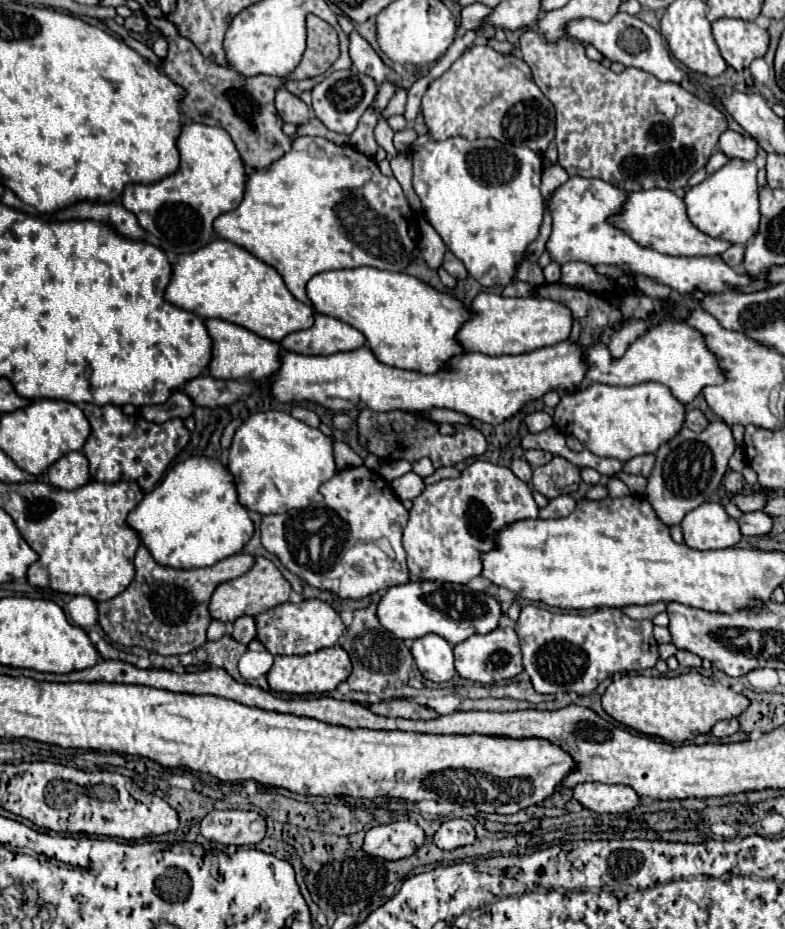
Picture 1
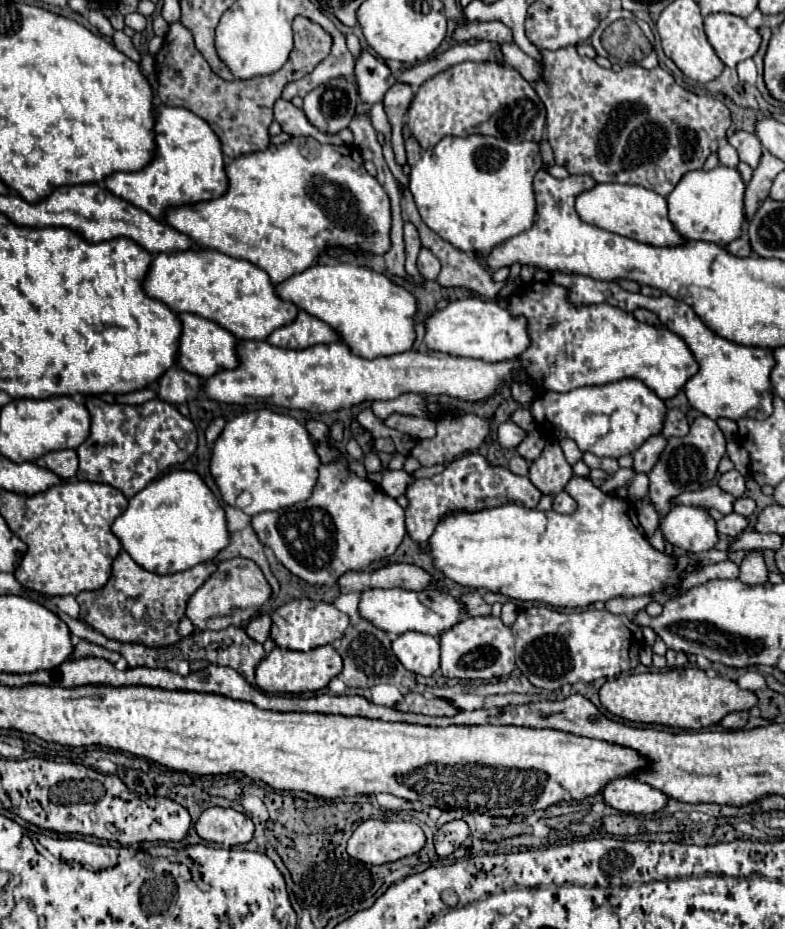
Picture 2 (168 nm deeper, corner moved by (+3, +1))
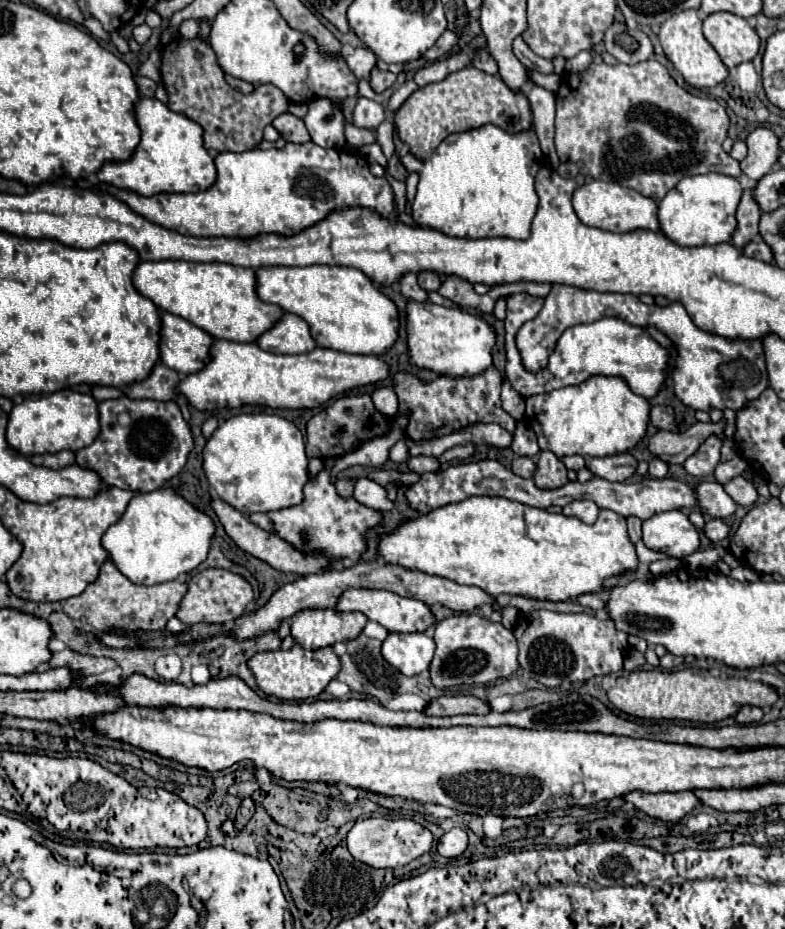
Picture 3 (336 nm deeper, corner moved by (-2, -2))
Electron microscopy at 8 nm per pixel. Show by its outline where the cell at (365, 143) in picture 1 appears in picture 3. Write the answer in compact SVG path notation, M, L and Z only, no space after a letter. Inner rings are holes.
M375 67L375 69L371 71L369 83L371 83L371 87L373 87L375 93L381 93L381 91L385 91L387 87L391 87L391 85L395 83L395 79L397 79L397 75L393 75L391 71L379 71L379 69Z

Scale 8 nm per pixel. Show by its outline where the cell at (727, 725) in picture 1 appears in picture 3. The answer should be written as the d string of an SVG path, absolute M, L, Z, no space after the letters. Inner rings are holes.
M745 705L745 707L741 707L741 711L737 713L737 721L739 721L739 723L743 723L743 725L759 723L761 719L763 719L763 711L761 711L761 707Z

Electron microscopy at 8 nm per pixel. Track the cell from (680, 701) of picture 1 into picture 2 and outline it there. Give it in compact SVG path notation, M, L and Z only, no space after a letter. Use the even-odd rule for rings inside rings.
M688 666L674 668L666 672L646 672L646 674L624 674L608 680L600 688L600 704L630 722L642 724L662 724L680 730L704 730L718 724L730 712L742 712L756 706L758 698L750 690L738 688L736 682L714 676L710 678L704 670Z

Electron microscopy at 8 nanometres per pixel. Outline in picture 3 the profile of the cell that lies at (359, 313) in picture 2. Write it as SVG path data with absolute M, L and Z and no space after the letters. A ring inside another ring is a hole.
M339 265L259 267L255 269L255 281L257 297L307 321L311 337L319 347L355 355L381 355L397 341L399 321L395 303L359 269Z

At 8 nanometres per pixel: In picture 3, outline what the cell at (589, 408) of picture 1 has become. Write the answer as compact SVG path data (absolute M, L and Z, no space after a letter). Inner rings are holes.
M593 375L579 385L533 395L525 401L525 419L537 435L539 449L553 451L559 459L567 455L607 457L625 453L637 445L649 425L649 401L635 395L621 377Z

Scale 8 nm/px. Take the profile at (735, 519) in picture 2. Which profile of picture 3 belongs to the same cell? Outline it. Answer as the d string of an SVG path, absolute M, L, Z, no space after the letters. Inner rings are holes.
M707 519L705 527L703 527L703 533L705 533L707 539L717 543L717 541L721 541L729 535L729 527L721 519Z

